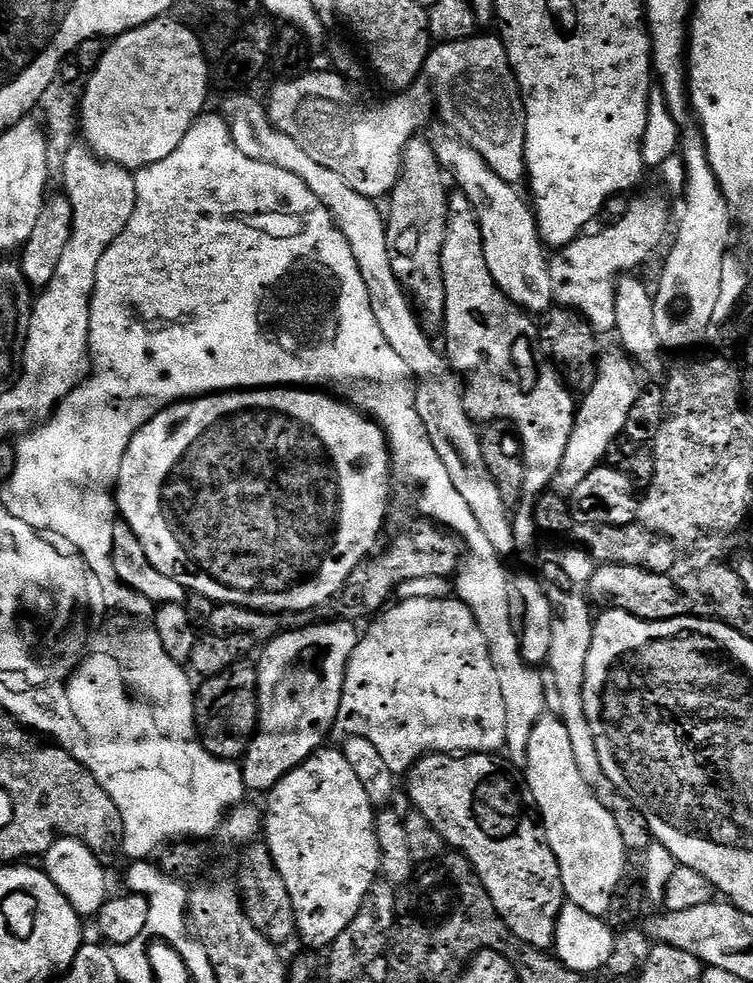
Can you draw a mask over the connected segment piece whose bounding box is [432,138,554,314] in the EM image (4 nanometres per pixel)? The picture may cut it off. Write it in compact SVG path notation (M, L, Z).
M459 138L432 140L438 162L454 181L455 187L464 193L475 208L482 230L482 246L486 254L486 266L494 282L508 297L529 314L543 314L553 307L554 286L550 282L549 253L540 239L540 227L536 225L533 205L516 193L517 189L507 184L471 146Z

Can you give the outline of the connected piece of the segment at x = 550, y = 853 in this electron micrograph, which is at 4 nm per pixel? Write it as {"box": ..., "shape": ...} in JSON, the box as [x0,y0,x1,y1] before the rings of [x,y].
{"box":[406,752,566,950],"shape":[[[433,752],[423,756],[415,766],[406,773],[408,780],[408,800],[412,803],[411,807],[442,834],[445,845],[449,849],[464,855],[472,864],[472,869],[478,874],[482,886],[486,886],[486,894],[490,894],[490,902],[494,902],[494,910],[502,918],[502,922],[508,929],[516,935],[516,939],[521,944],[529,944],[541,950],[548,950],[555,945],[555,932],[558,926],[559,914],[564,908],[566,897],[564,895],[564,883],[562,882],[562,870],[558,866],[558,858],[554,858],[554,850],[550,850],[550,842],[544,833],[544,825],[540,822],[540,812],[536,809],[536,803],[532,797],[532,792],[528,789],[528,781],[507,759],[501,758],[496,754],[486,752],[470,752],[467,754],[449,754],[447,752]]]}

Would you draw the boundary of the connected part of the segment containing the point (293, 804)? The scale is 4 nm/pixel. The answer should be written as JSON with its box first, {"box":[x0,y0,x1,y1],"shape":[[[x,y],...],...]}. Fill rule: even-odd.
{"box":[263,746,381,950],"shape":[[[325,746],[306,758],[294,770],[286,774],[267,793],[268,808],[264,812],[263,839],[276,863],[286,890],[290,890],[290,902],[296,911],[296,930],[309,949],[324,950],[354,922],[358,906],[366,898],[370,886],[381,875],[380,847],[376,837],[377,809],[366,796],[365,787],[358,782],[353,767],[339,747]]]}

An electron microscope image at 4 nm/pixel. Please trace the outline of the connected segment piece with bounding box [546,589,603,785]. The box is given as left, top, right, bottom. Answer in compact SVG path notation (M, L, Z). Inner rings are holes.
M551 589L548 593L552 603L552 621L550 622L550 654L546 668L547 671L552 671L550 684L551 687L552 684L556 687L556 700L560 703L558 715L570 733L570 742L573 743L578 770L582 772L584 781L595 785L603 779L603 772L582 698L582 686L586 682L586 654L590 652L590 642L594 634L594 612L589 601L583 595L580 595L581 597L578 595L575 591L563 593L556 589Z

